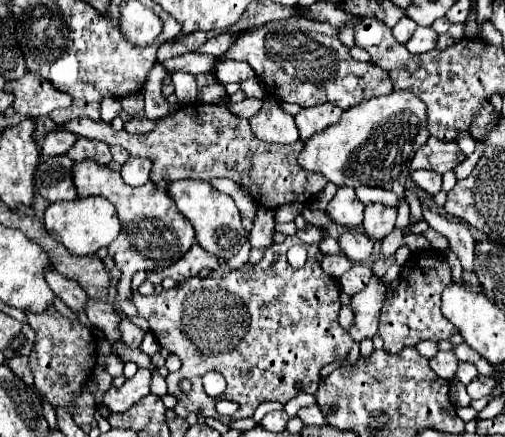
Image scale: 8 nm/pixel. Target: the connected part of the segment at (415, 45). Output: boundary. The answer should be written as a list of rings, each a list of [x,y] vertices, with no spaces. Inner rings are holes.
[[[417,27],[411,39],[405,43],[405,47],[413,55],[421,55],[421,53],[435,49],[435,43],[437,43],[437,33],[431,27]]]

